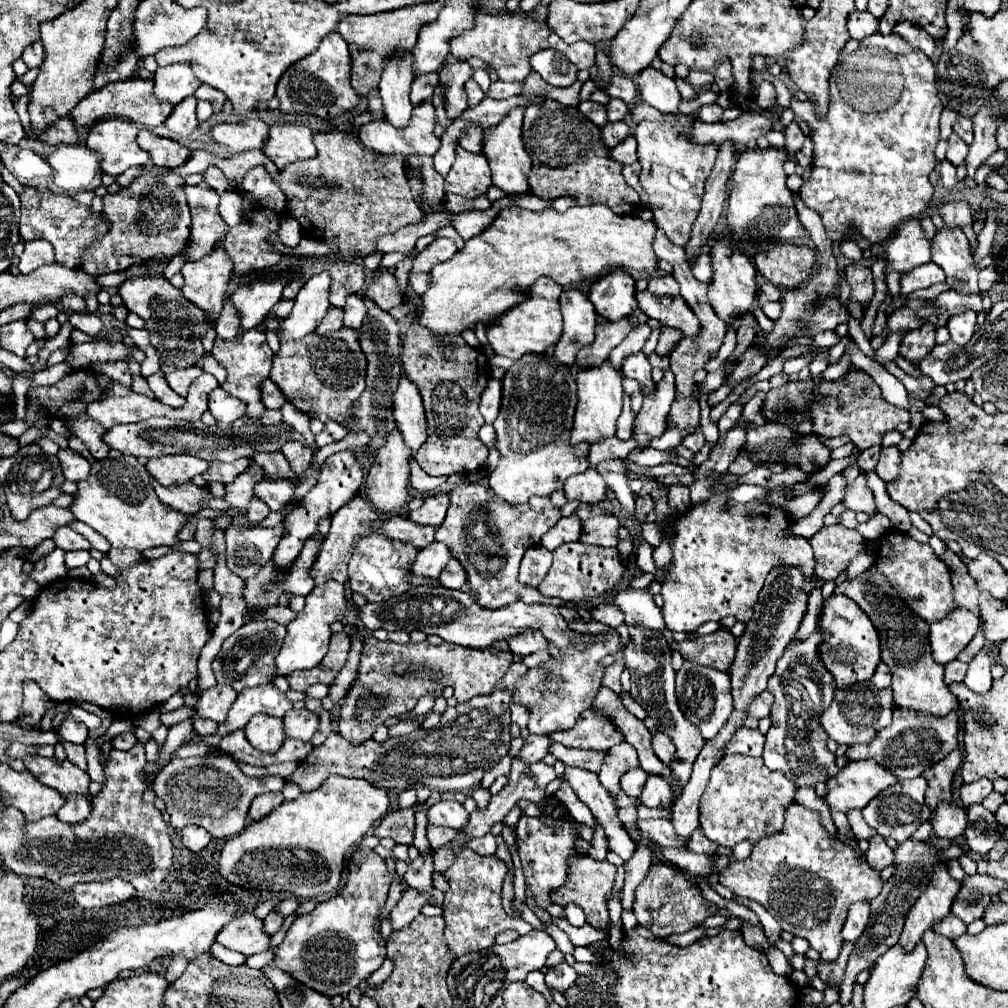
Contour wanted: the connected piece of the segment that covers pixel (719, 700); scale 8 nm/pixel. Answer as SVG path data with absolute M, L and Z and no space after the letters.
M685 661L681 671L677 673L677 699L679 699L679 707L685 715L685 719L691 721L693 725L697 725L703 739L707 739L707 741L713 739L721 731L723 723L727 721L727 717L733 711L729 675L721 673L717 669L711 669L711 667L689 663L689 661Z

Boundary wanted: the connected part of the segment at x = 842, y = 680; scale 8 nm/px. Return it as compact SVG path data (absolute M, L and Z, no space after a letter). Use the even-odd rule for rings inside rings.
M831 595L823 601L823 609L819 615L819 627L827 631L827 639L823 639L823 647L819 647L819 657L823 659L823 665L833 675L837 687L847 687L857 681L867 681L875 673L881 651L879 651L879 635L873 627L873 623L859 611L857 603L853 599L847 599L845 595Z

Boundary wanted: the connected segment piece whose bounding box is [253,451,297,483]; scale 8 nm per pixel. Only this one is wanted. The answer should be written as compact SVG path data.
M277 451L277 453L255 453L253 461L259 463L265 469L265 473L271 473L279 479L289 479L291 483L297 481L297 475L291 471L291 467L289 467L289 463L281 451Z

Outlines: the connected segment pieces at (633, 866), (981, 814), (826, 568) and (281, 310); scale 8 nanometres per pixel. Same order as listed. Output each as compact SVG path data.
M639 845L635 855L625 863L625 885L623 885L623 897L621 903L625 909L631 909L633 903L633 891L635 887L645 879L649 867L653 861L653 849L649 845Z
M971 805L967 813L967 829L965 839L971 851L979 855L987 855L995 843L1001 839L997 821L991 811L987 811L983 805Z
M841 523L823 527L809 537L809 543L815 553L815 575L823 581L835 581L849 561L865 549L863 537Z
M294 299L292 300L280 300L273 306L273 314L278 321L281 321L287 317L294 306Z

